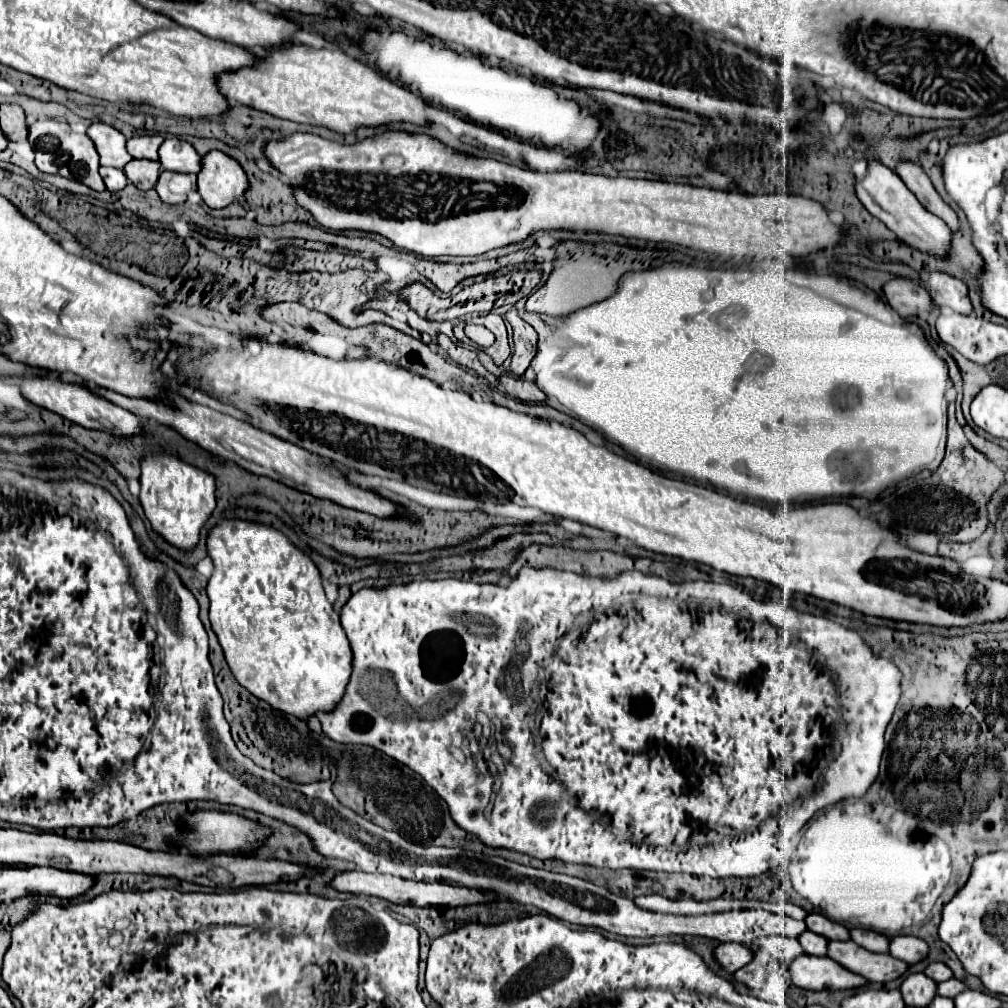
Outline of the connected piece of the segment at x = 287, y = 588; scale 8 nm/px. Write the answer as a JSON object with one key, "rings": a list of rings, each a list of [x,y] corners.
{"rings":[[[221,521],[211,529],[207,549],[215,565],[207,585],[207,595],[211,599],[209,619],[239,685],[257,699],[269,703],[275,711],[303,721],[311,715],[335,709],[351,677],[353,653],[339,615],[325,599],[315,563],[277,529],[249,521]]]}

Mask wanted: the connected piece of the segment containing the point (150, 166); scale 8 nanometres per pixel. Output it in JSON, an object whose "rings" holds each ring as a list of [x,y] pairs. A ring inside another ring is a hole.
{"rings":[[[133,159],[125,165],[127,179],[141,191],[153,189],[153,185],[157,183],[159,171],[161,171],[159,161],[149,161],[149,159]]]}

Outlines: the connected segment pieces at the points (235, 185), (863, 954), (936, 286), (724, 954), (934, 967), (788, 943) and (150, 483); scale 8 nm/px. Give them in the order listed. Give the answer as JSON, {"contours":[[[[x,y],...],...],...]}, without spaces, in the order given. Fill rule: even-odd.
{"contours":[[[[209,151],[203,157],[203,169],[197,179],[199,195],[211,209],[223,209],[241,199],[249,185],[241,165],[221,151]]],[[[829,941],[829,957],[873,983],[893,981],[909,969],[905,961],[895,959],[889,953],[871,953],[853,941]]],[[[931,273],[929,275],[929,293],[939,307],[953,309],[961,315],[971,315],[973,305],[967,295],[967,285],[959,279],[945,275],[945,273]]],[[[721,943],[715,949],[715,959],[725,967],[725,971],[735,973],[753,961],[753,951],[739,943]]],[[[931,963],[927,969],[925,969],[925,975],[931,977],[933,981],[941,983],[941,981],[947,981],[953,977],[953,971],[945,965],[945,963]]],[[[763,937],[761,939],[761,951],[769,953],[771,957],[775,957],[783,963],[791,963],[793,957],[805,955],[799,941],[789,939],[789,937]]],[[[157,455],[141,461],[141,507],[153,531],[169,545],[191,551],[199,543],[201,527],[207,523],[215,509],[215,479],[175,457]]]]}

